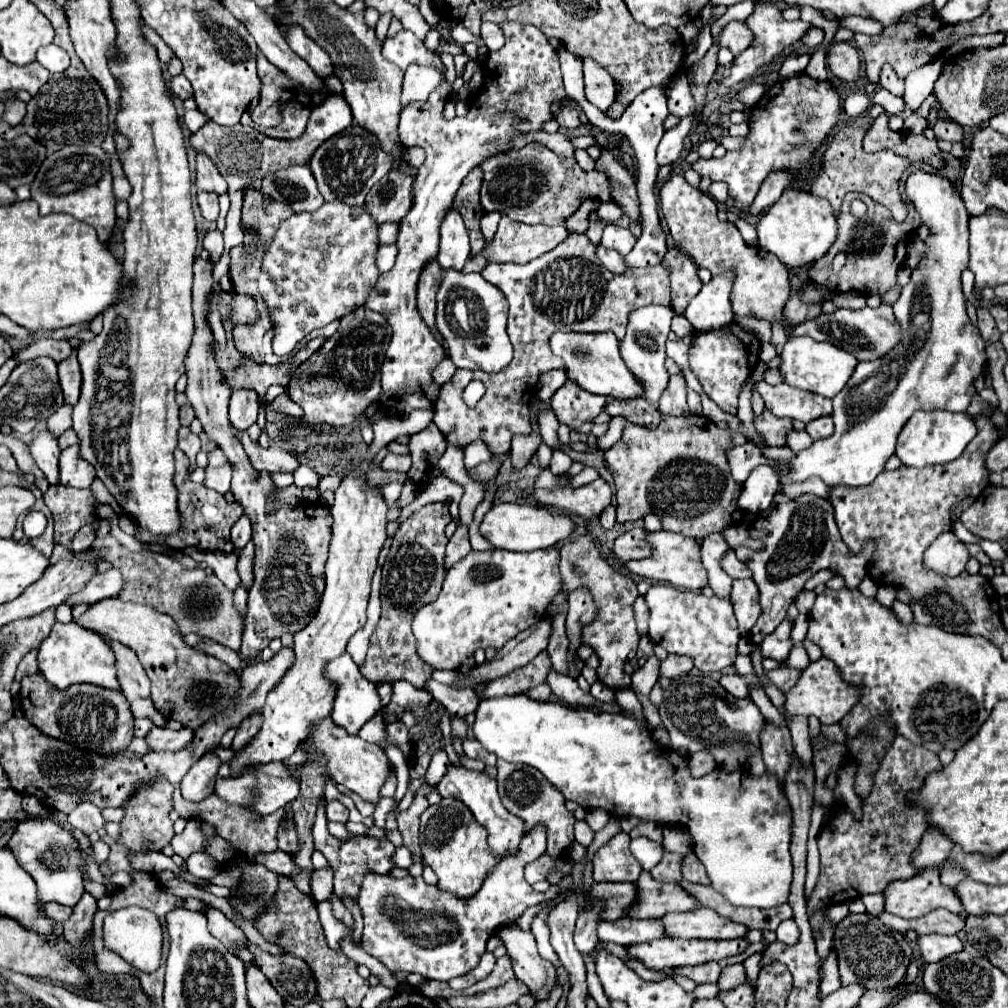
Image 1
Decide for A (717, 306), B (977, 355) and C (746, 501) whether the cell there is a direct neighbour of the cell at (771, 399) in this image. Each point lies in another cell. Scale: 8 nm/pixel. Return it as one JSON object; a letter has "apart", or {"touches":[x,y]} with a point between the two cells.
{"A":"apart","B":{"touches":[832,407]},"C":"apart"}

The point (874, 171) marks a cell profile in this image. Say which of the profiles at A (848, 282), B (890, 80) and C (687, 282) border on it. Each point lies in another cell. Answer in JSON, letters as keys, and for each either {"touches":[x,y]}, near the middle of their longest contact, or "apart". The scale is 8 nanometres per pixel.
{"A":{"touches":[876,202]},"B":"apart","C":"apart"}

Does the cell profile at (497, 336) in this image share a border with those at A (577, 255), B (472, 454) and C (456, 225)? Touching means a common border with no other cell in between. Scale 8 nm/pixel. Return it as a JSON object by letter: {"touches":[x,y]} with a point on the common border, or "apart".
{"A":{"touches":[505,324]},"B":"apart","C":{"touches":[452,268]}}

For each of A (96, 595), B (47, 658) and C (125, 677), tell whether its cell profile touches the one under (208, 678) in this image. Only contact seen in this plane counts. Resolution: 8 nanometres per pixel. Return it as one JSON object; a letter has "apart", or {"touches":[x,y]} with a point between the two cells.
{"A":{"touches":[101,600]},"B":{"touches":[88,628]},"C":{"touches":[142,668]}}

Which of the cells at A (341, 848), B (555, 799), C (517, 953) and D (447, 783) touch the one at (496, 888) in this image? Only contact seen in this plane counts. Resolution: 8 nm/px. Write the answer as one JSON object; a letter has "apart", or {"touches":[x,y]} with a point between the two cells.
{"A":{"touches":[364,875]},"B":{"touches":[545,832]},"C":{"touches":[505,924]},"D":{"touches":[517,850]}}

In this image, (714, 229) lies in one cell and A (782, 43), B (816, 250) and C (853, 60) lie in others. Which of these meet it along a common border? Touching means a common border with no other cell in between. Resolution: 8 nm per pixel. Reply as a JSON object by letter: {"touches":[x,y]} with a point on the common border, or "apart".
{"A":"apart","B":{"touches":[773,255]},"C":"apart"}

